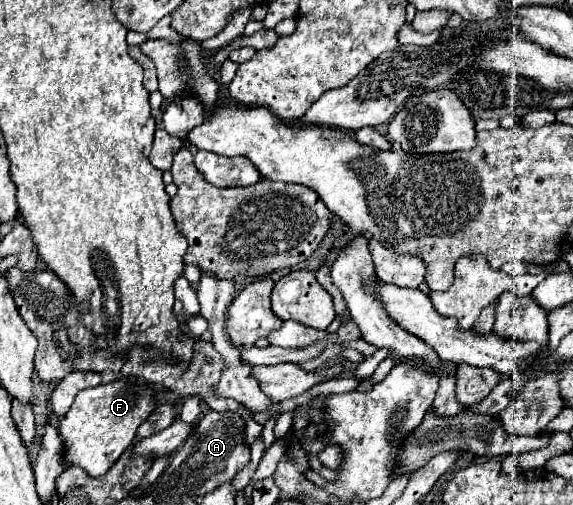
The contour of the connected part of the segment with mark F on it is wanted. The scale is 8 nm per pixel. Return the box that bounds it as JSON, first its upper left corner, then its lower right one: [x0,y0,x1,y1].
[60,379,156,477]

